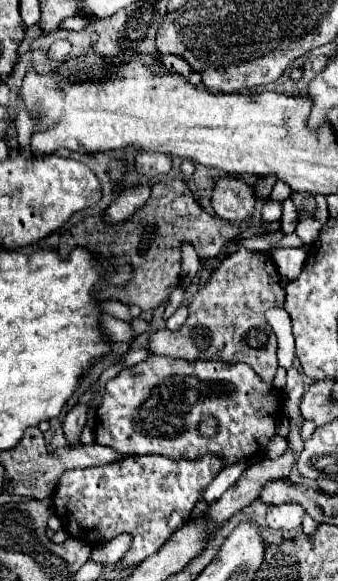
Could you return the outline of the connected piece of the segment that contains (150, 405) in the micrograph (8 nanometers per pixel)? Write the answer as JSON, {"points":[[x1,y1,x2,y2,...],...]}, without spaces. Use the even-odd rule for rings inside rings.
{"points":[[150,354,146,362,124,368,118,376,108,380,104,386,102,402,96,408,96,424,94,434,96,442,104,446,112,446,122,452,122,456,144,456,144,454,160,454,166,458,188,458,196,460,208,454,222,458,224,468,250,462,258,454,266,450,266,444,276,434,276,420,280,416,280,404,276,404,274,412,266,412,266,396,282,396,272,384,266,384,250,366,234,364,234,362,216,362,216,360,176,360,168,356],[204,416,214,416,218,422,218,430,214,436,206,438,200,434,200,422]]}

